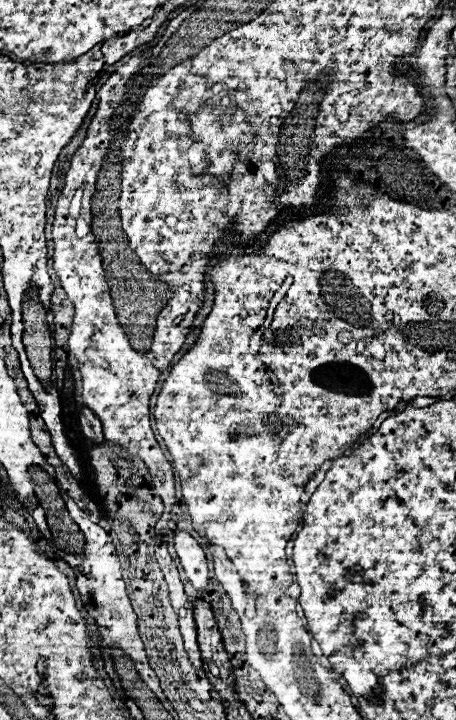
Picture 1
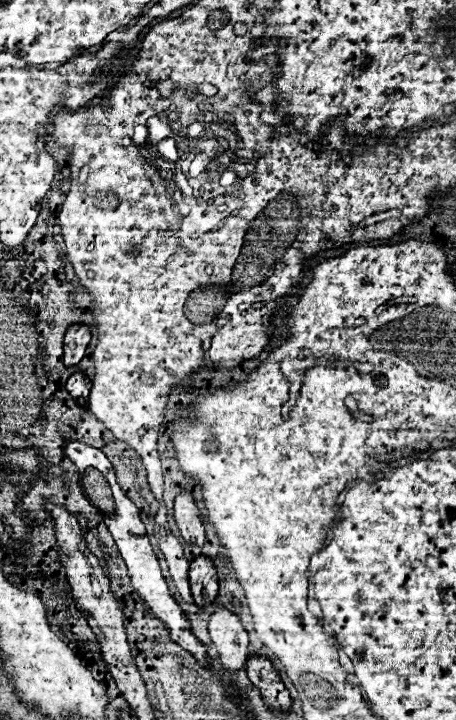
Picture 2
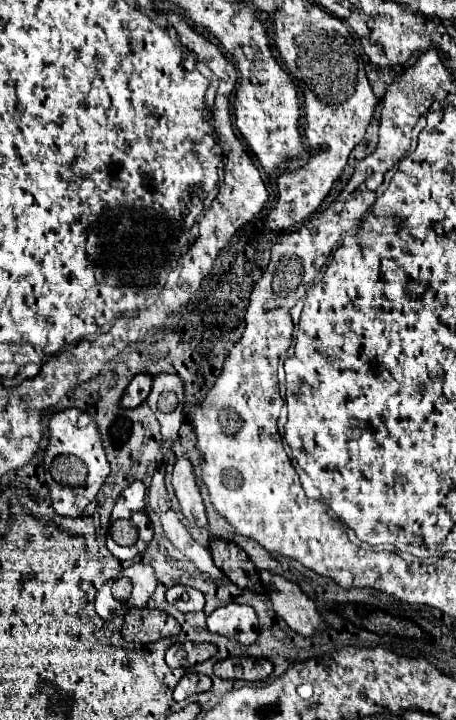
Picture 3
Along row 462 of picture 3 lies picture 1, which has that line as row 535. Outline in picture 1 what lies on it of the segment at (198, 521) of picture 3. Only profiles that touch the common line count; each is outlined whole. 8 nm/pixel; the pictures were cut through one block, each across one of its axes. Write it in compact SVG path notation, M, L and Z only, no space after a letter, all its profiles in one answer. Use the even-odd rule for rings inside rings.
M176 530L174 548L178 552L180 564L194 588L206 588L208 584L208 564L202 546L184 530Z

